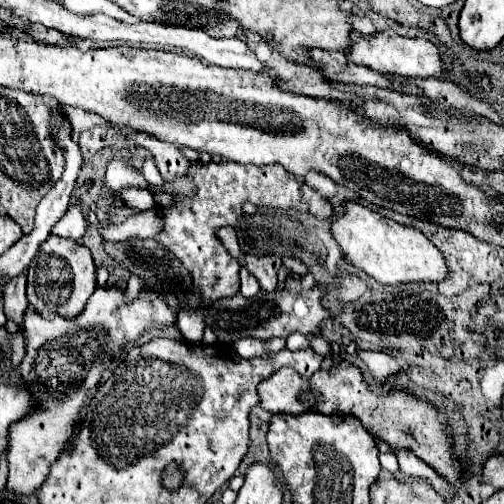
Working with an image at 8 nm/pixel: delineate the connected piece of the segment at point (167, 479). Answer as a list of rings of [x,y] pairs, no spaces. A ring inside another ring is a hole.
[[[170,465],[164,473],[164,483],[168,485],[168,489],[176,489],[182,483],[182,473],[178,471],[176,465]]]

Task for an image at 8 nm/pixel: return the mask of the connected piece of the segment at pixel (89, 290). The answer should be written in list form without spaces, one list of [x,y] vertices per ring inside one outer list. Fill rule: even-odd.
[[[50,235],[38,249],[28,267],[28,301],[38,313],[58,313],[62,317],[76,317],[96,289],[96,265],[90,249],[82,241]]]

